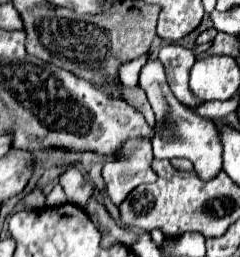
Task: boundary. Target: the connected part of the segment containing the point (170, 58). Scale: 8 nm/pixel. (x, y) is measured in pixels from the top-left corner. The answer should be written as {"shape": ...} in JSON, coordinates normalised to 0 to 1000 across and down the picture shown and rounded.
{"shape":[[[713,171],[713,179],[671,187],[663,233],[688,257],[696,319],[721,350],[721,366],[746,381],[746,397],[763,397],[788,420],[838,412],[846,389],[829,389],[788,342],[788,272],[813,241],[813,210],[763,179]]]}

